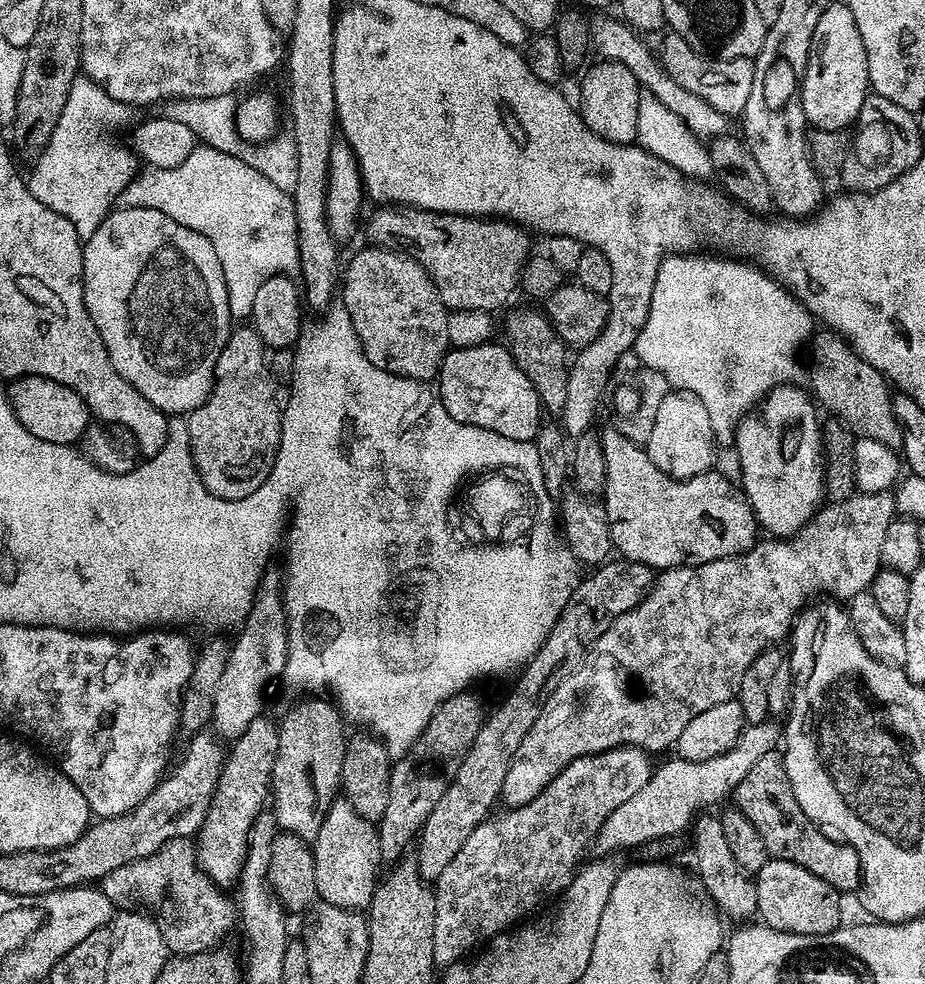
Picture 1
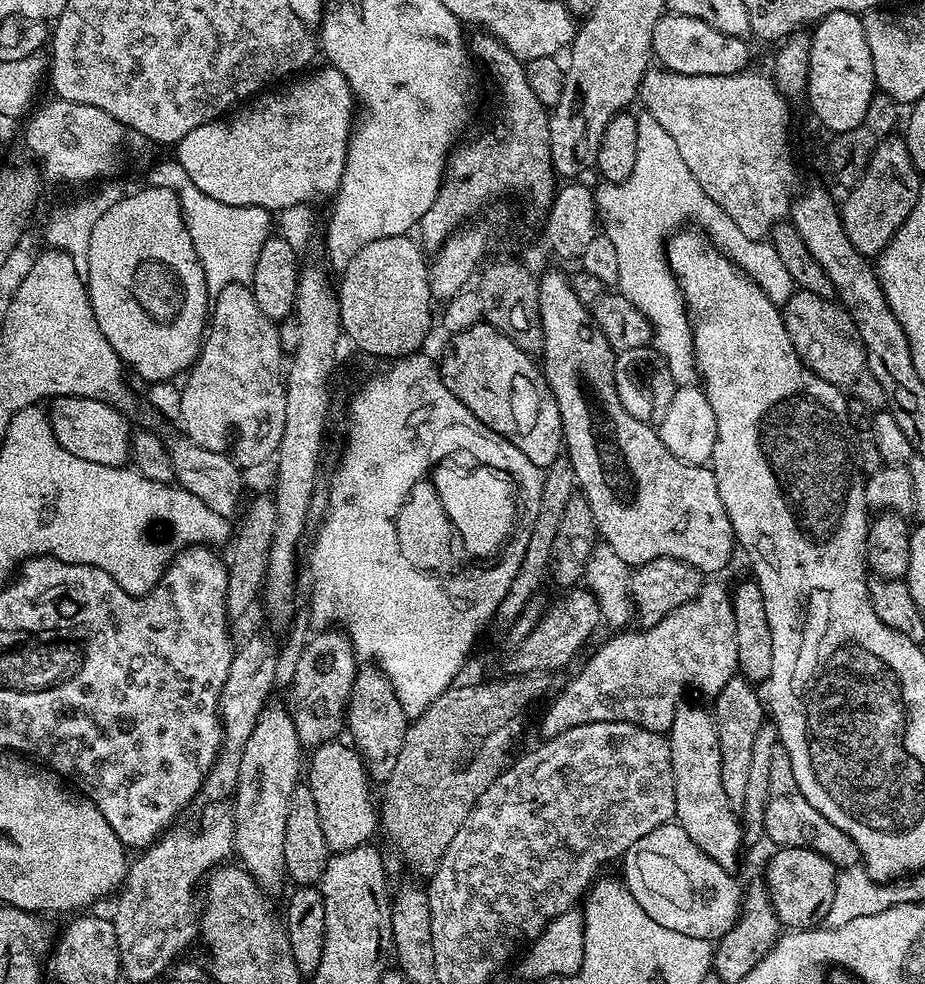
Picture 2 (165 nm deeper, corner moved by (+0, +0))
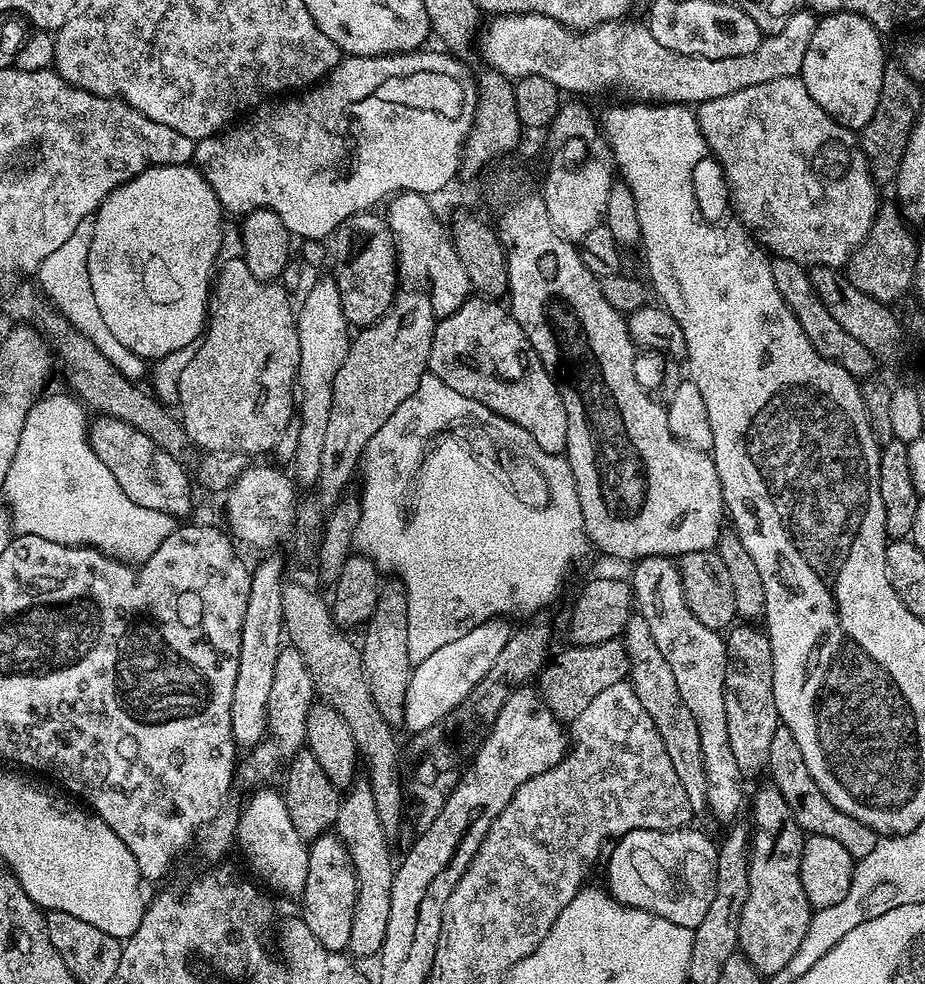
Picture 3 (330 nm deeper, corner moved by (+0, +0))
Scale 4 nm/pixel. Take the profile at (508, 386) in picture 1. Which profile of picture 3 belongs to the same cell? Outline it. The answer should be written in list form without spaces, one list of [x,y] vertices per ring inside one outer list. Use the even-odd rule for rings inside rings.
[[[473,294],[454,314],[437,319],[428,371],[458,390],[458,394],[466,394],[466,398],[474,398],[474,402],[482,402],[494,414],[522,426],[542,450],[563,453],[568,446],[566,406],[522,326],[501,304]]]

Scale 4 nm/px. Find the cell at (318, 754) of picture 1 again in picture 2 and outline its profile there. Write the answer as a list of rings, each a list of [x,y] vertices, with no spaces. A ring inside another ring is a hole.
[[[320,630],[309,639],[298,661],[294,682],[290,685],[290,711],[301,744],[315,750],[320,745],[337,739],[341,735],[339,732],[345,731],[348,699],[356,681],[357,671],[356,651],[343,631]]]

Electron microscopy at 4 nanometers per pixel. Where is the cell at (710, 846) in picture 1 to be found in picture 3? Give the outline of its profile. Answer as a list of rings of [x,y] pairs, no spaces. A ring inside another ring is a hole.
[[[646,556],[642,560],[635,561],[633,568],[636,569],[633,570],[632,576],[630,575],[630,583],[638,615],[646,618],[646,626],[650,626],[650,634],[658,645],[658,650],[662,650],[662,658],[666,658],[670,670],[674,670],[674,682],[678,682],[678,694],[682,694],[682,702],[686,702],[690,714],[694,714],[694,722],[698,722],[698,738],[702,740],[702,760],[706,766],[709,811],[718,820],[735,821],[739,817],[736,815],[739,814],[740,807],[743,804],[745,807],[746,796],[744,800],[744,792],[740,789],[742,777],[738,770],[738,761],[734,759],[730,747],[730,733],[726,727],[726,702],[724,701],[724,683],[726,682],[725,637],[717,629],[702,626],[702,622],[698,622],[698,618],[694,618],[682,590],[680,565],[675,559],[666,556]]]

